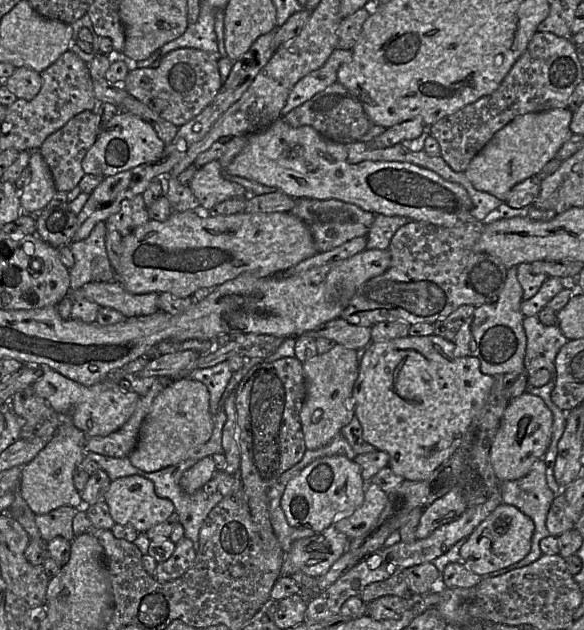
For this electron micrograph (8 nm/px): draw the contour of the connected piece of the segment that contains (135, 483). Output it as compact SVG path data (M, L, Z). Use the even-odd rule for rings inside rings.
M139 475L111 481L105 494L105 501L115 524L133 527L139 533L146 533L153 526L165 521L175 511L172 501L158 497L152 481Z

